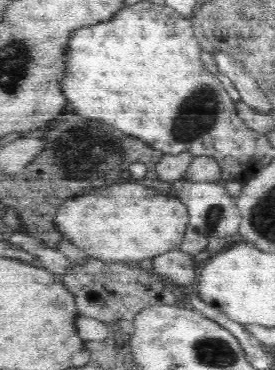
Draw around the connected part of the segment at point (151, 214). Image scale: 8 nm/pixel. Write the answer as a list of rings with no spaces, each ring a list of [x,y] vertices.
[[[109,185],[83,197],[65,201],[55,215],[56,229],[89,258],[104,262],[139,262],[179,249],[189,227],[186,205],[172,194],[141,185]]]

